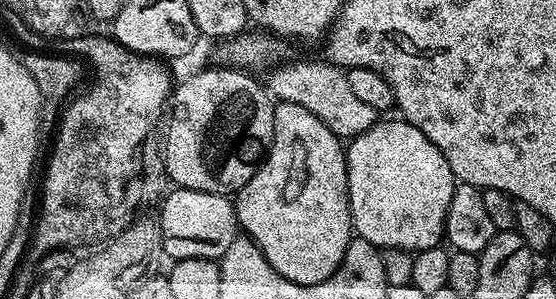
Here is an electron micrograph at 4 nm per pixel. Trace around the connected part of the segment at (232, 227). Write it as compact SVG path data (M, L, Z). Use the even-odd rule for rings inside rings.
M171 189L171 194L162 202L162 214L157 215L162 229L162 253L170 260L192 260L193 258L212 258L221 260L232 240L240 237L238 217L234 211L233 201L225 194L200 192L199 190Z

